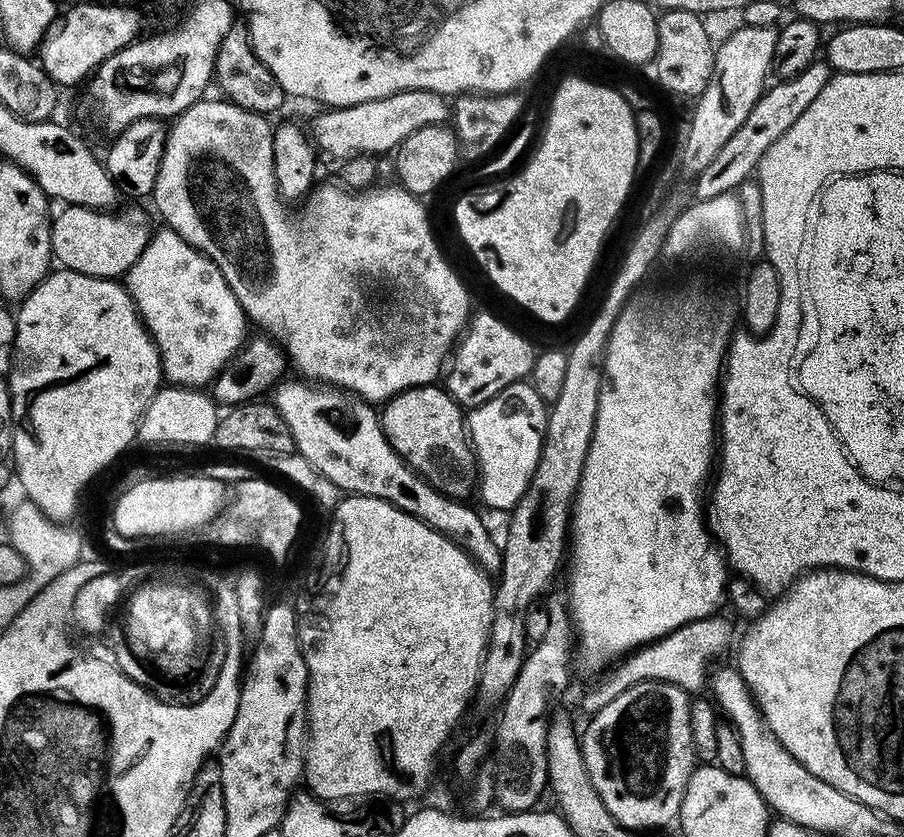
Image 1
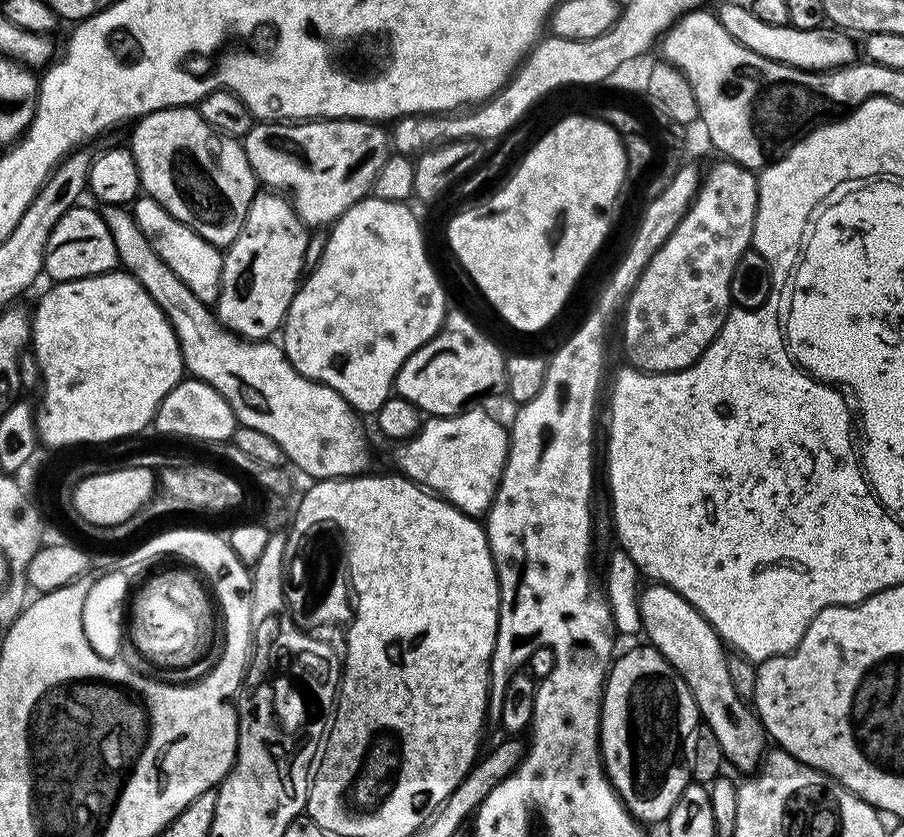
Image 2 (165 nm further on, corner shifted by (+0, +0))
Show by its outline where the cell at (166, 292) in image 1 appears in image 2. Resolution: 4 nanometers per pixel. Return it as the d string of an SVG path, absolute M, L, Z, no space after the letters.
M141 195L131 205L130 211L162 262L166 262L166 266L170 266L170 270L174 270L174 274L178 274L178 278L182 278L182 282L186 282L186 286L194 290L203 304L215 305L216 296L220 293L220 275L224 265L221 249L206 242L206 238L190 230L190 226L178 222L178 218L174 218L161 204L146 195Z

